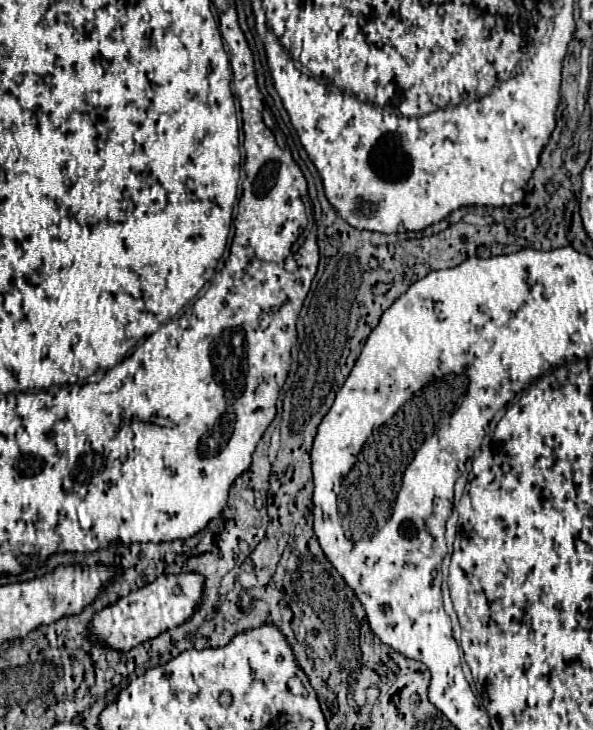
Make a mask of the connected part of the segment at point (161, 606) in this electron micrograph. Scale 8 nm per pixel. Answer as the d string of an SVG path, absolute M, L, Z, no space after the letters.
M176 574L160 576L154 582L130 592L128 596L118 598L114 604L102 608L94 614L90 622L88 640L98 646L106 646L118 652L128 652L134 646L156 638L160 632L166 632L184 620L188 620L194 608L200 604L204 580L200 574Z

